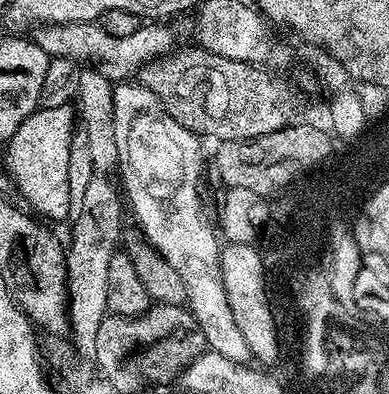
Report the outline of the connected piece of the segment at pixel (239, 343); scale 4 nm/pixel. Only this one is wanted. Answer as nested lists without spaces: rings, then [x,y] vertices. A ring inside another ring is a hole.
[[[119,82],[115,84],[113,90],[113,134],[117,138],[117,154],[119,155],[119,162],[117,165],[118,175],[123,175],[122,187],[125,189],[125,200],[131,203],[131,212],[135,215],[137,223],[143,227],[143,232],[146,241],[159,251],[159,256],[165,258],[165,262],[169,262],[169,266],[173,266],[173,270],[177,272],[183,283],[183,289],[187,295],[185,301],[185,307],[191,316],[195,319],[195,322],[201,334],[205,336],[205,342],[207,343],[210,351],[221,354],[225,358],[230,360],[237,360],[240,362],[247,362],[252,359],[249,346],[245,342],[245,337],[241,335],[241,330],[237,330],[237,322],[233,322],[233,312],[229,310],[229,302],[227,301],[227,295],[225,294],[225,286],[223,285],[223,279],[219,273],[219,253],[221,251],[220,241],[217,239],[217,232],[214,227],[211,228],[207,225],[207,220],[203,217],[203,200],[199,197],[199,171],[203,168],[203,148],[201,145],[200,137],[196,136],[194,132],[190,132],[185,126],[181,126],[181,122],[177,122],[177,118],[173,118],[165,110],[165,106],[161,106],[161,102],[157,102],[157,96],[153,94],[151,90],[146,88],[144,84],[138,82]]]

